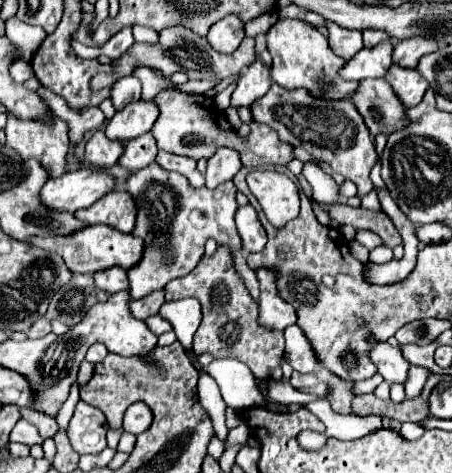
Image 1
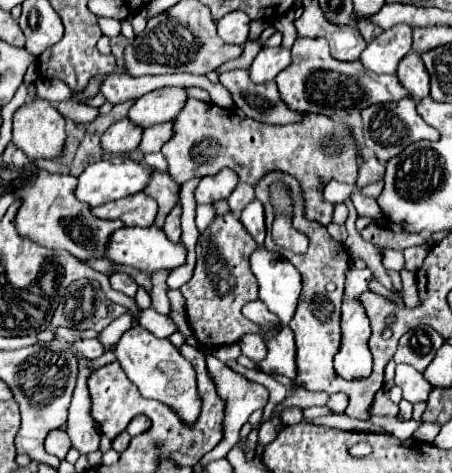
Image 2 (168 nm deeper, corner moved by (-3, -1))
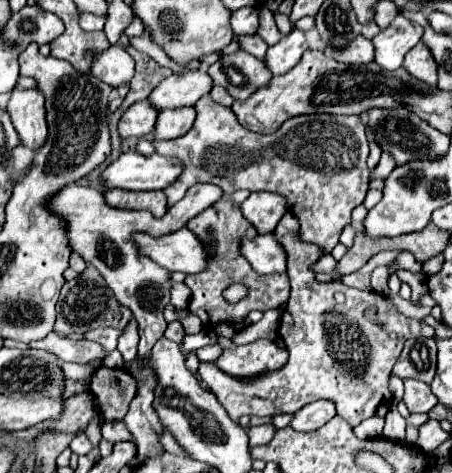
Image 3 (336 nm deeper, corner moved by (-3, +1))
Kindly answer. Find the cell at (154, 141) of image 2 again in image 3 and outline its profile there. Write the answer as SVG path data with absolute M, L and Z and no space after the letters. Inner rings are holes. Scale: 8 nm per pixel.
M194 108L162 110L154 126L154 140L172 140L184 136L194 124Z

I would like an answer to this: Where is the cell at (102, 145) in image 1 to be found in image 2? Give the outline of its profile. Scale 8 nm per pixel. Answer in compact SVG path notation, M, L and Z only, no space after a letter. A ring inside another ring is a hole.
M124 118L114 122L102 136L102 148L104 152L116 152L116 154L126 154L138 148L140 140L142 140L142 132L144 128L134 124L132 120Z

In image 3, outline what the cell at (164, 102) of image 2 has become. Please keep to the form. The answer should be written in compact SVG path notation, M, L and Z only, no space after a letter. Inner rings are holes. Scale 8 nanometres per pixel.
M180 72L172 74L166 80L162 80L148 96L150 104L160 112L166 108L184 108L184 106L194 106L198 98L208 94L212 88L212 78L206 72Z

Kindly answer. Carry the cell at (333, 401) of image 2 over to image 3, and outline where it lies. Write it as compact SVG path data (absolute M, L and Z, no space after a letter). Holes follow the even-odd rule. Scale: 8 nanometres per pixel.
M316 400L300 408L292 420L294 430L316 430L336 416L336 406L332 400Z

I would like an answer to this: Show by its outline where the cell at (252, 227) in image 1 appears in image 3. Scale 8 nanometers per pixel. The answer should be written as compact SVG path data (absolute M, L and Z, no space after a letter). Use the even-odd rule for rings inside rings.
M252 192L240 206L244 218L258 230L258 234L270 234L282 214L286 214L286 200L274 192Z

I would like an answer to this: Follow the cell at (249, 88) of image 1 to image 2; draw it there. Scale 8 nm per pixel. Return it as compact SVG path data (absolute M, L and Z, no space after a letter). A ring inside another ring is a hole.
M276 46L276 48L262 48L250 66L250 78L256 84L264 84L274 80L284 68L292 64L290 48Z

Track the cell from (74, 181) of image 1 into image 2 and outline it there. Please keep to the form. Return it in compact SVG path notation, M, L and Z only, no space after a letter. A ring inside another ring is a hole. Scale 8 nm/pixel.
M112 156L108 160L90 164L78 178L78 188L76 188L76 196L78 200L86 202L88 206L100 206L136 192L142 192L146 188L146 184L150 182L150 176L154 174L154 168L144 166L140 162L134 162L126 156Z

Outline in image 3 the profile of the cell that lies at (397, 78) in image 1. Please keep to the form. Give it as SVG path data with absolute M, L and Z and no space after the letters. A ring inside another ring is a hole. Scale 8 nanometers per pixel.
M418 42L418 46L414 46L410 54L406 54L404 68L408 74L418 78L420 82L426 82L428 86L436 86L436 62L430 50L422 42Z

